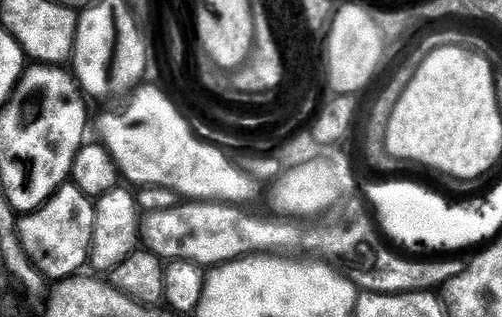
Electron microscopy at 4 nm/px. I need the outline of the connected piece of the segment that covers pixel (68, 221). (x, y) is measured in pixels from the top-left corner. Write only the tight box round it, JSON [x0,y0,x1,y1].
[17,181,94,280]

